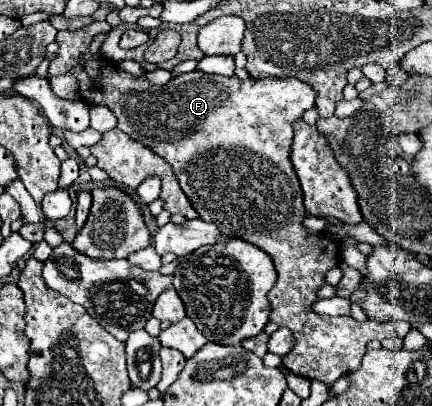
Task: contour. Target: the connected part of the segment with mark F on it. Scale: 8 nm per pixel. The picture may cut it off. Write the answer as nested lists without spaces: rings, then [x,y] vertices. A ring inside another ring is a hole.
[[[107,21],[93,22],[78,30],[65,30],[57,34],[59,52],[57,58],[49,64],[49,76],[59,74],[75,74],[79,82],[79,90],[83,100],[91,104],[107,104],[113,112],[117,112],[119,128],[125,130],[133,140],[149,146],[159,156],[163,156],[171,166],[179,184],[193,208],[203,220],[213,222],[223,236],[241,238],[253,242],[263,252],[273,258],[277,268],[277,284],[269,292],[271,300],[271,322],[277,326],[285,326],[295,334],[295,348],[283,356],[285,368],[293,374],[299,374],[309,380],[319,380],[327,388],[335,384],[343,374],[359,368],[361,358],[367,352],[367,342],[395,338],[395,322],[377,322],[365,320],[359,322],[355,318],[343,316],[323,316],[313,312],[313,304],[319,300],[317,290],[325,284],[325,274],[339,264],[339,244],[333,234],[325,236],[325,232],[309,232],[303,226],[305,206],[303,206],[303,190],[299,186],[299,178],[295,176],[291,164],[291,144],[293,144],[293,124],[301,118],[303,112],[315,106],[317,92],[297,78],[265,78],[265,80],[239,80],[237,76],[221,76],[221,74],[203,74],[201,70],[191,72],[191,78],[173,78],[167,86],[153,86],[149,82],[135,80],[131,74],[115,70],[115,66],[103,56],[89,56],[87,46],[99,33],[110,31]],[[203,160],[203,176],[193,176],[191,168]]]

